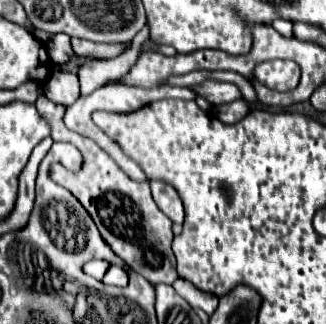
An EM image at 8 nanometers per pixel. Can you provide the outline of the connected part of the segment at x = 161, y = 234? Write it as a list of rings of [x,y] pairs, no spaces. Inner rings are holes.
[[[41,95],[37,99],[35,107],[49,121],[53,141],[73,143],[85,159],[81,171],[77,171],[77,173],[67,171],[61,163],[53,163],[49,169],[49,177],[57,185],[65,187],[67,191],[71,191],[77,197],[77,201],[87,209],[87,213],[95,221],[101,237],[109,243],[109,247],[115,251],[115,255],[119,255],[133,271],[141,273],[153,285],[157,285],[157,283],[169,283],[171,285],[179,277],[175,267],[173,267],[175,257],[171,251],[171,241],[173,241],[173,233],[179,235],[183,226],[171,223],[169,217],[165,217],[157,209],[147,181],[139,183],[139,181],[129,179],[113,163],[113,159],[107,157],[107,153],[103,149],[97,149],[95,141],[69,131],[61,119],[61,105],[55,105],[53,101],[49,101],[47,97]],[[171,225],[173,225],[172,231]]]

